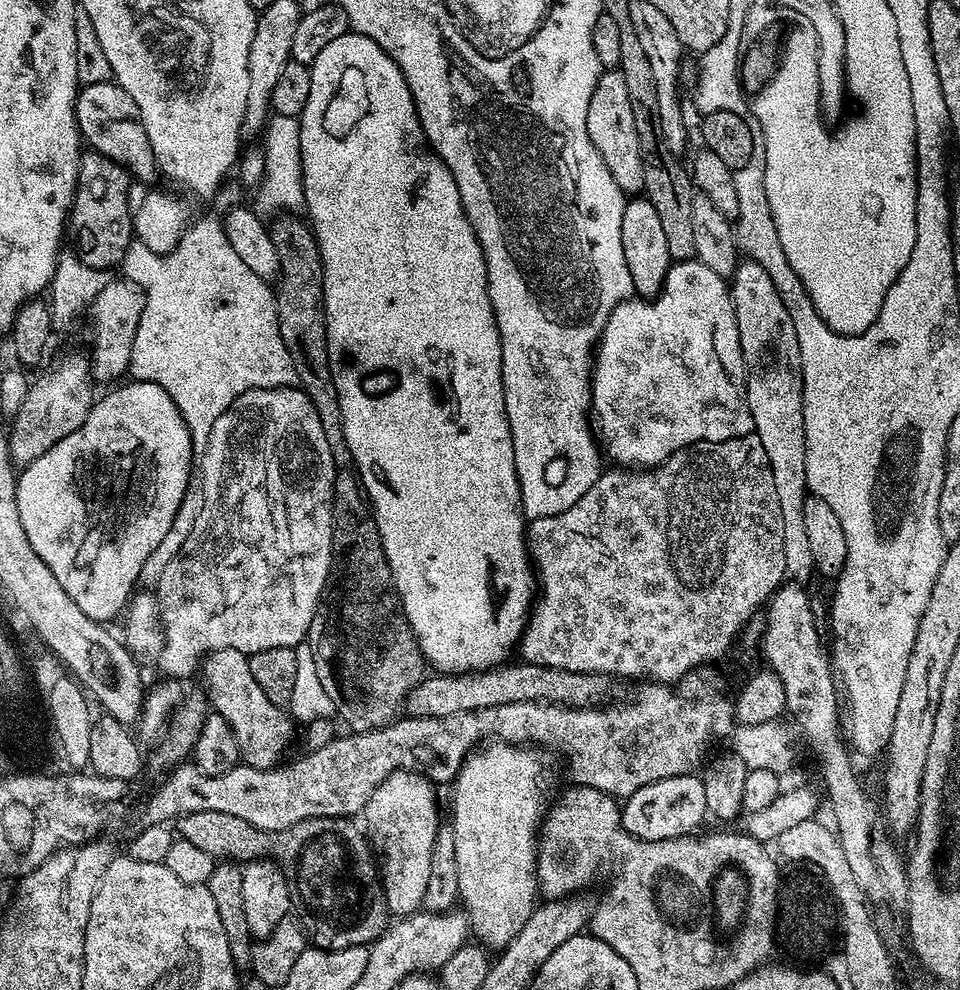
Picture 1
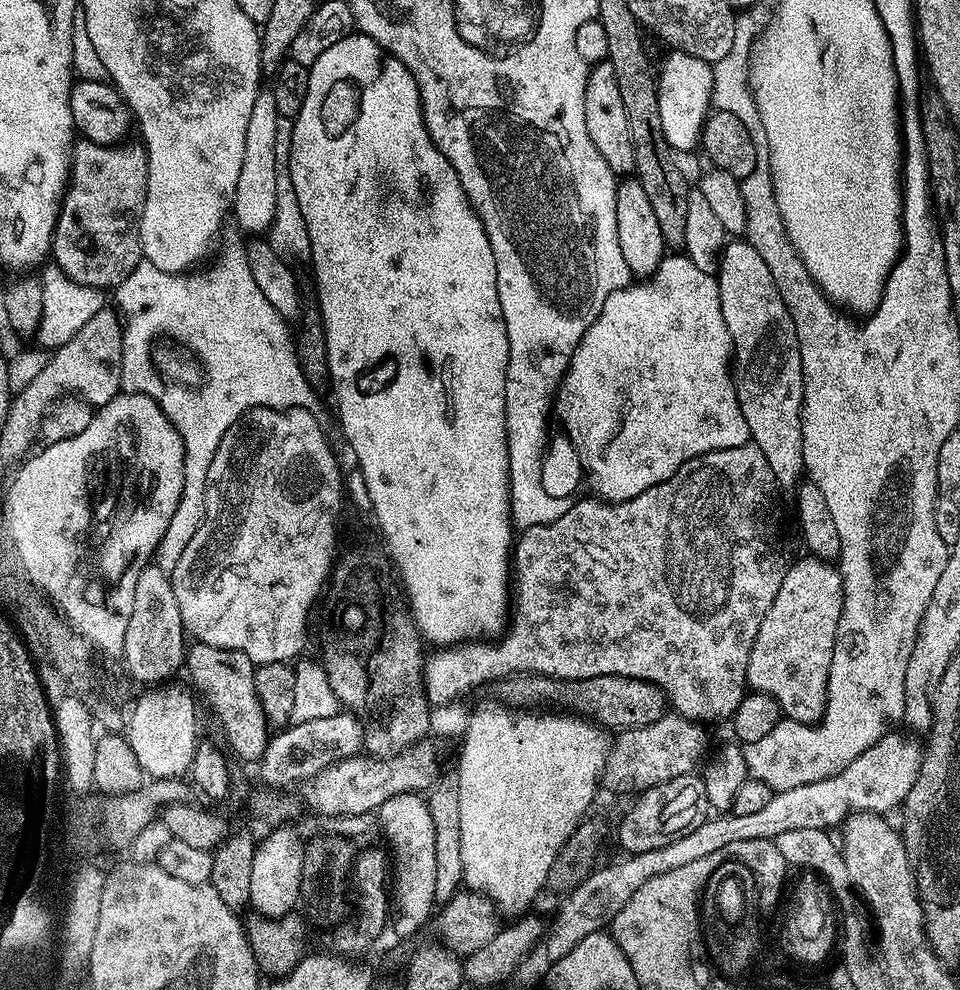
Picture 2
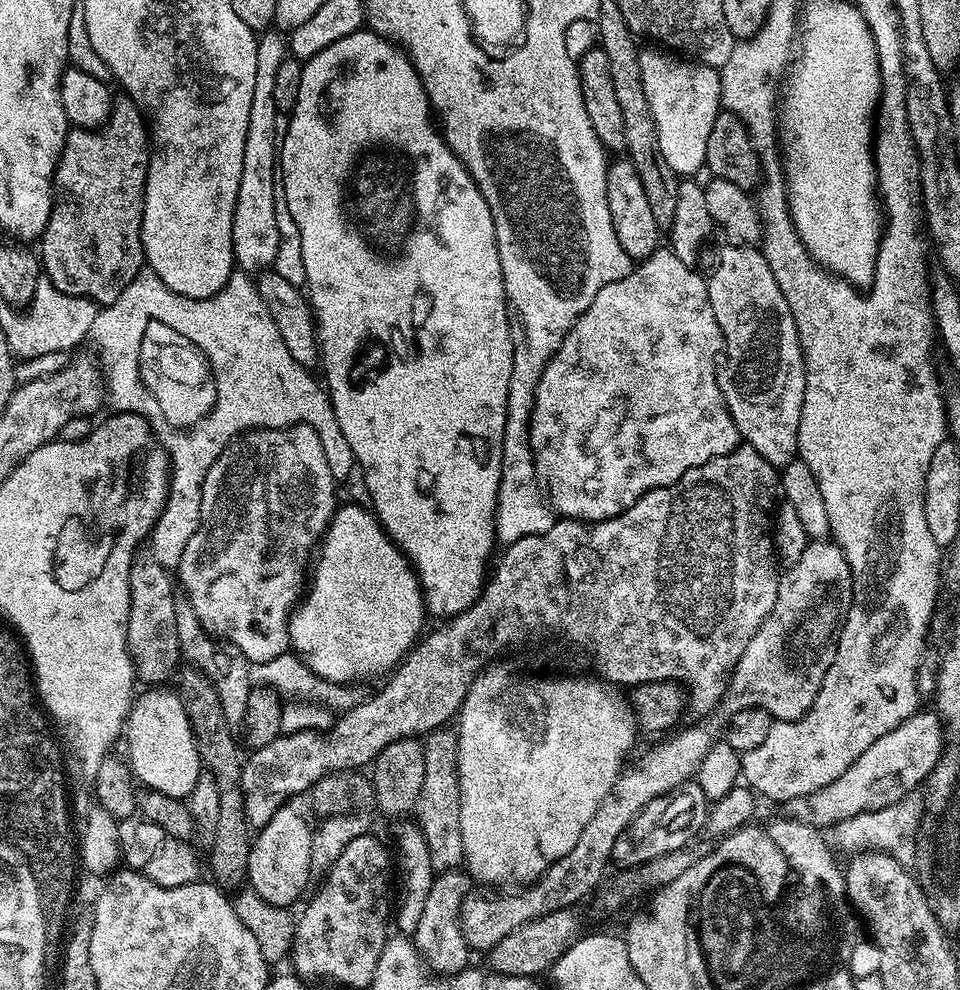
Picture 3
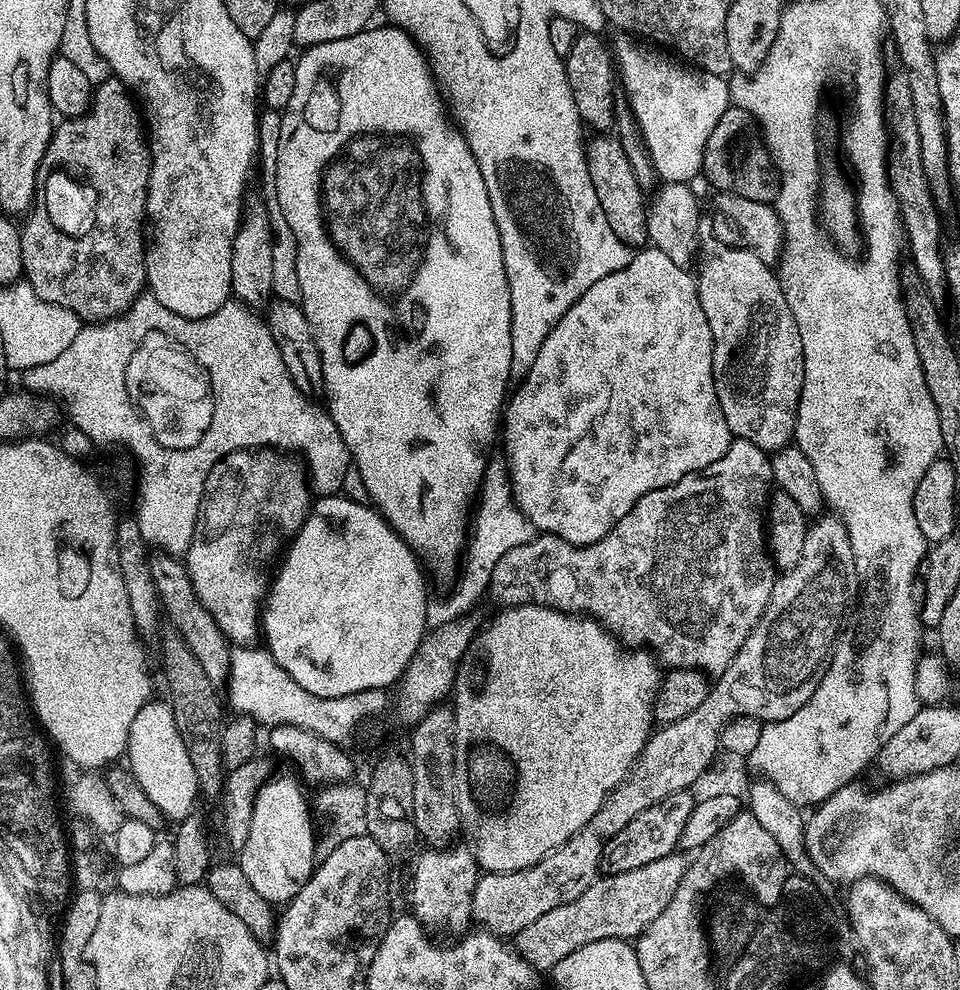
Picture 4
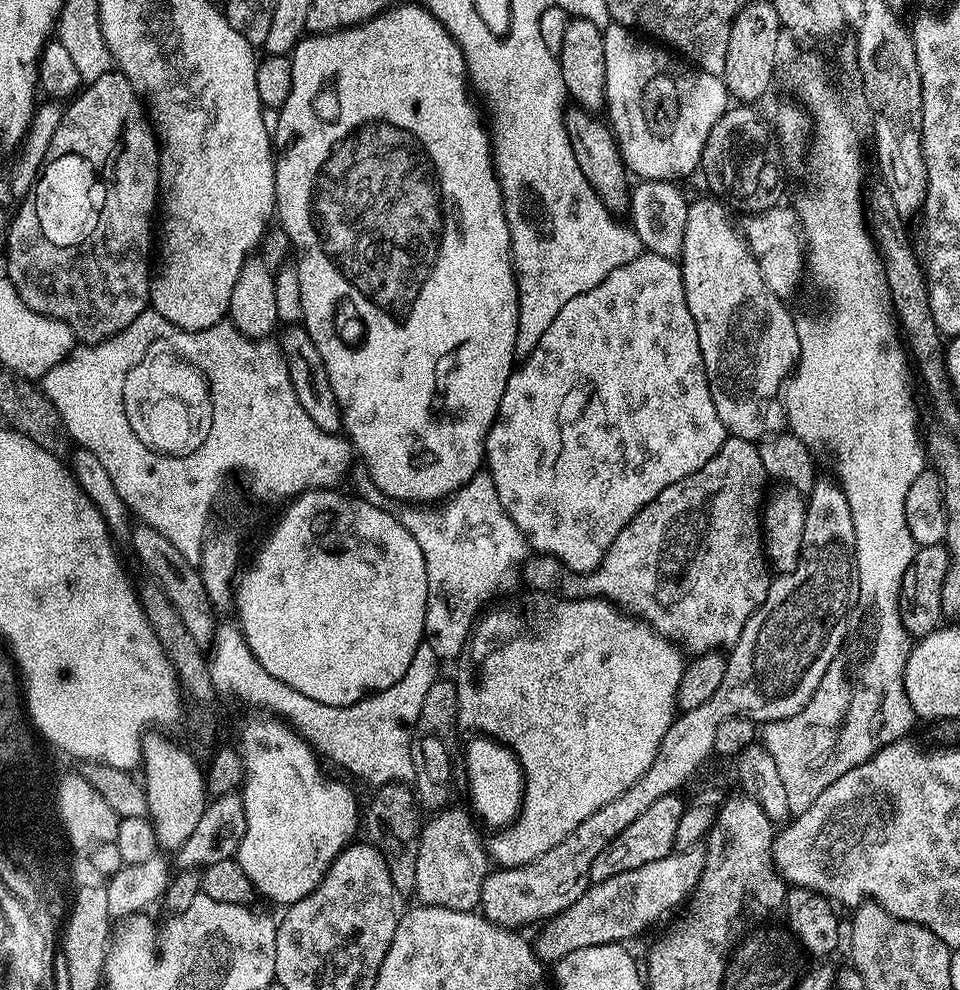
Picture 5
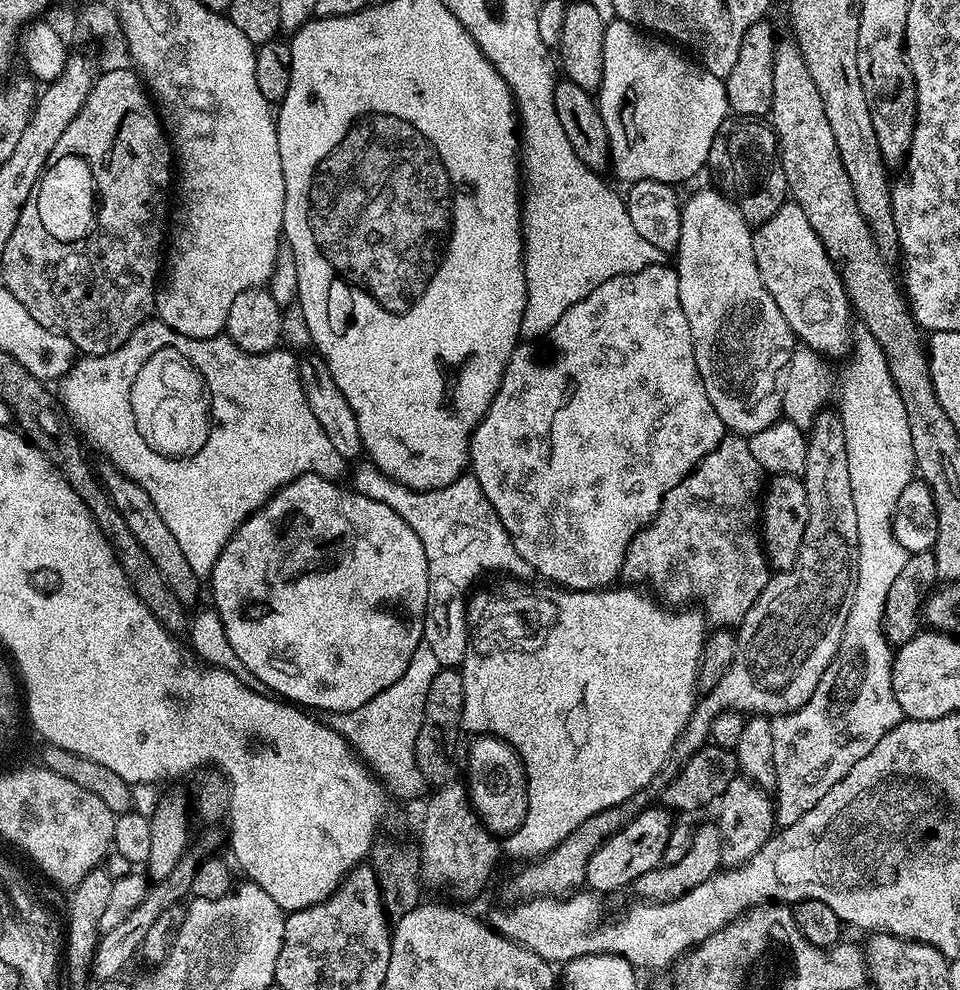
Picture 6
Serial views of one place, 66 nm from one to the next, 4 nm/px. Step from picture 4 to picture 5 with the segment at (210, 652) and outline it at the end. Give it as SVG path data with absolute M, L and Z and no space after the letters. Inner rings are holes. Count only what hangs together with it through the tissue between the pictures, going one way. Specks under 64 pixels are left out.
M143 522L133 527L130 548L136 551L136 556L144 563L145 570L152 572L151 579L160 585L166 598L174 602L174 610L178 610L178 615L182 617L186 630L190 630L194 642L202 646L211 645L218 618L212 613L214 605L206 594L206 586L200 577L199 567L186 562L186 558L182 558L182 553L170 543L170 538L166 538L166 534L154 530L149 524Z

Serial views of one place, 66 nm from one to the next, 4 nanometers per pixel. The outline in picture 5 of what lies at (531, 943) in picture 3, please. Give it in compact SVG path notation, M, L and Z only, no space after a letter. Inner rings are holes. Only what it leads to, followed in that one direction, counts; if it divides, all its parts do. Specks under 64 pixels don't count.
M700 846L685 852L673 850L666 858L646 862L646 866L638 866L638 870L626 870L614 878L589 883L578 902L547 921L548 933L534 940L536 955L541 961L555 962L586 946L618 944L634 939L655 920L662 919L691 897L702 876L705 853Z

